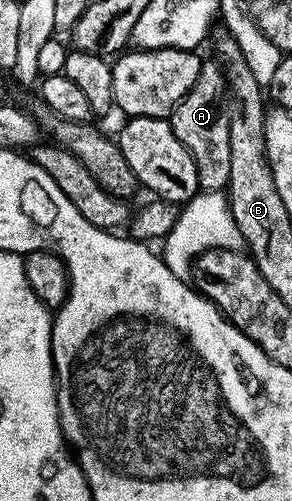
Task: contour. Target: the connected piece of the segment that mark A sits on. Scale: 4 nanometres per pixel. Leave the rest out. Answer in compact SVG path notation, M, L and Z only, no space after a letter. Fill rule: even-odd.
M217 61L202 62L195 85L173 107L168 121L173 127L175 137L191 153L195 161L197 185L201 191L224 192L231 177L231 137L229 136L229 112L231 92L222 64Z

